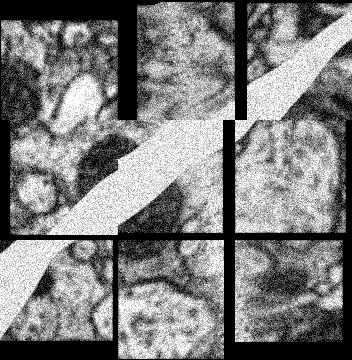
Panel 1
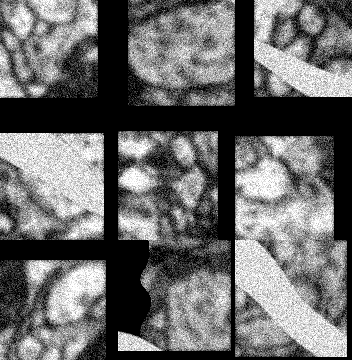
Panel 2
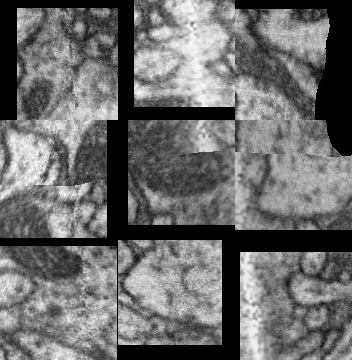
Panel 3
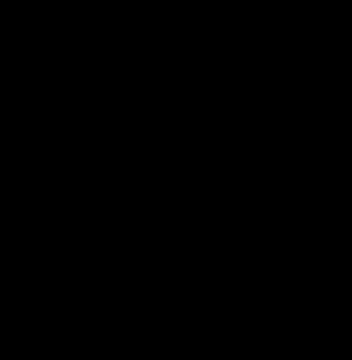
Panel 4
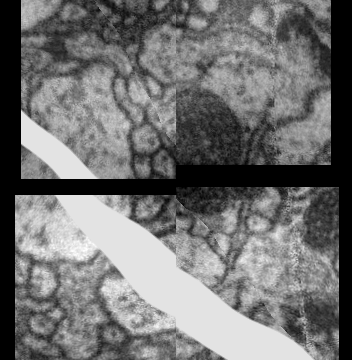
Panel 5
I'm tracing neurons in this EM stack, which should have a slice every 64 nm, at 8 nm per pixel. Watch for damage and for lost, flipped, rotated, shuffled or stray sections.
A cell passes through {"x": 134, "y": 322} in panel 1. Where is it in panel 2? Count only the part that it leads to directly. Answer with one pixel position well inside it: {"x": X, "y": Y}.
{"x": 199, "y": 48}

